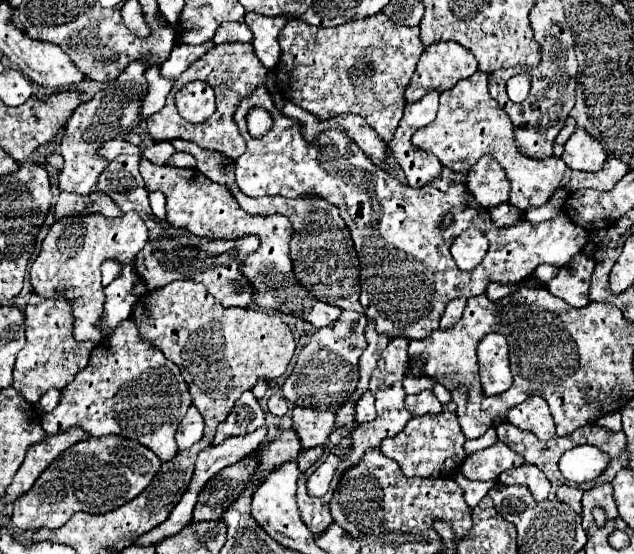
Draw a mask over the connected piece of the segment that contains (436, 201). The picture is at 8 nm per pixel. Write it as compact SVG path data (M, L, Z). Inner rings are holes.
M264 85L256 87L248 97L242 97L234 113L234 123L248 143L246 153L236 159L236 183L242 193L250 197L300 197L304 193L316 193L328 203L336 203L342 211L362 267L360 303L376 333L390 339L426 339L438 329L448 301L484 295L490 283L520 283L540 263L564 267L590 241L590 233L566 213L542 223L520 221L510 227L496 227L488 209L480 207L470 191L466 191L466 175L446 171L446 167L440 179L426 187L414 189L402 185L388 171L374 165L342 127L326 129L314 141L306 141L302 125L274 105ZM252 105L266 107L274 115L270 141L248 135L244 117ZM446 215L452 215L448 227L444 227ZM478 215L480 231L486 235L489 249L476 269L460 271L450 255L450 245L464 229L478 225Z

